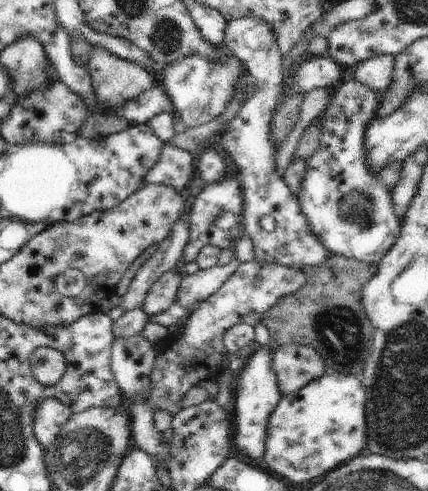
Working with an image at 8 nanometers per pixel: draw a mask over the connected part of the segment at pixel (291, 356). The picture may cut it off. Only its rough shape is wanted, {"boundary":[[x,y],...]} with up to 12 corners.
{"boundary":[[274,345],[271,368],[281,397],[326,370],[315,348]]}

